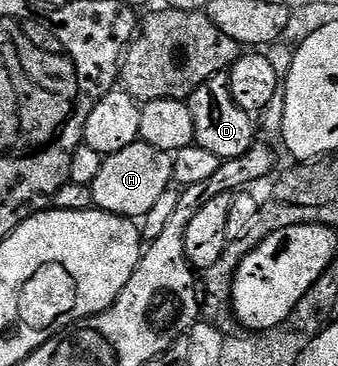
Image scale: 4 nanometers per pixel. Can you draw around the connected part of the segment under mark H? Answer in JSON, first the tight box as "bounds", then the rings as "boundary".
{"bounds":[89,142,173,218],"boundary":[[[136,142],[133,146],[125,146],[117,154],[106,157],[97,178],[89,185],[91,190],[91,203],[98,211],[111,212],[114,216],[125,216],[128,218],[142,218],[153,210],[153,205],[165,190],[173,184],[173,166],[171,165],[172,153],[162,152],[153,146]]]}

